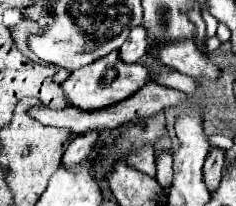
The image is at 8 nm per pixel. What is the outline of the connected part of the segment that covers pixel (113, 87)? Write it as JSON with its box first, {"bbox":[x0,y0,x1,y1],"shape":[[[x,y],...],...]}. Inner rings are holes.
{"bbox":[60,53,148,111],"shape":[[[110,53],[108,57],[102,57],[102,61],[94,61],[94,65],[86,65],[74,73],[60,85],[66,97],[66,103],[72,107],[78,107],[82,111],[98,111],[106,109],[114,103],[120,103],[134,95],[138,89],[142,89],[148,83],[148,71],[146,67],[138,65],[126,65],[124,61],[118,61],[118,53]]]}

